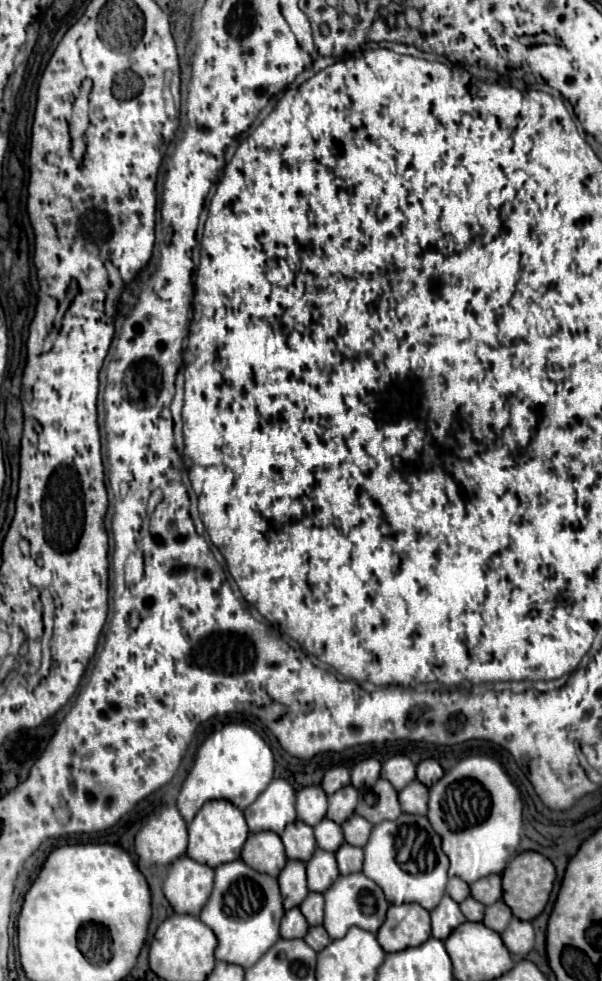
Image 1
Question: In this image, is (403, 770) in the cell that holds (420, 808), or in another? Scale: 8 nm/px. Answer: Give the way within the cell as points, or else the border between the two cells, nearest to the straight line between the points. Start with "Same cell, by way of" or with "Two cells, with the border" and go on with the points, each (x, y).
Two cells, with the border (399, 793), (406, 786), (408, 786), (408, 784), (411, 784), (415, 779), (417, 779)

